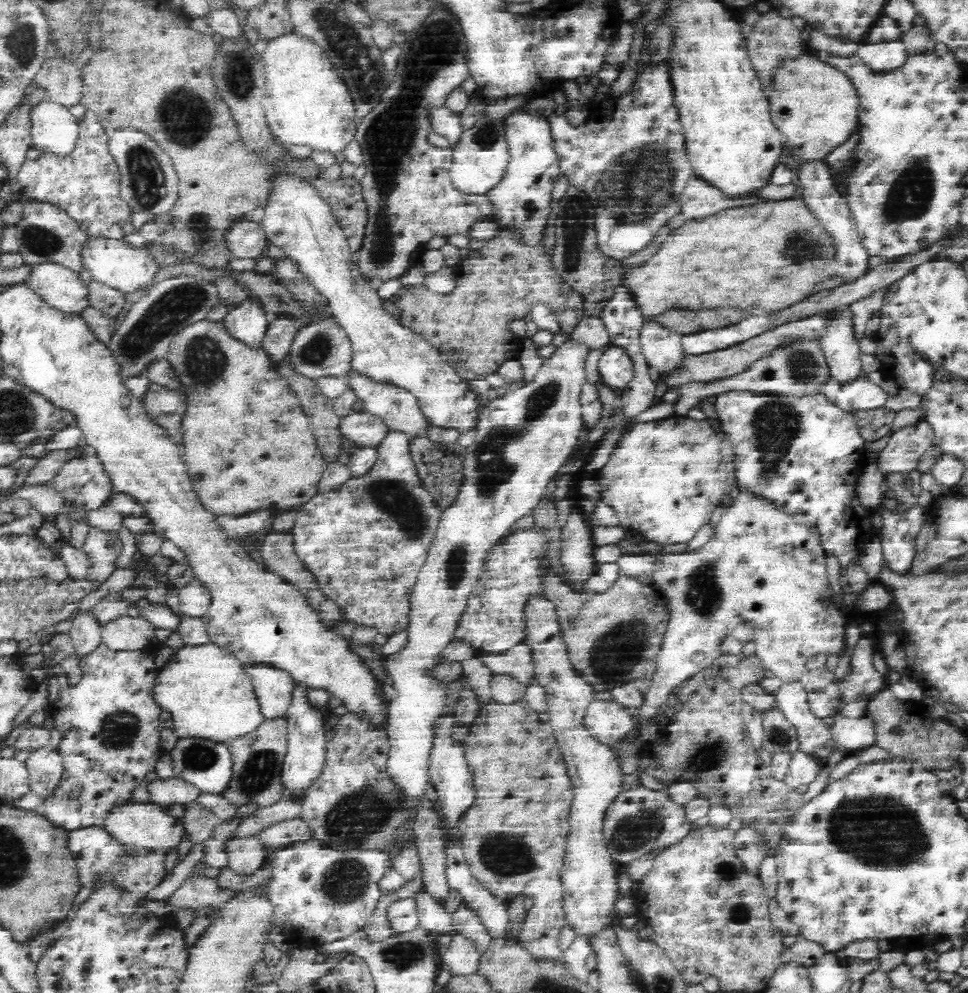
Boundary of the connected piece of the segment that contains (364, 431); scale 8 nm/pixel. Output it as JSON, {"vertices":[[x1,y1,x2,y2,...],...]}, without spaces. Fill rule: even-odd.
{"vertices":[[364,410,360,413,353,411,348,417,341,418,339,429,344,440,354,442,356,448,377,448,389,431,380,417]]}

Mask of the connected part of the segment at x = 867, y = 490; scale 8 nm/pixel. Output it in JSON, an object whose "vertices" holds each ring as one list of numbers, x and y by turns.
{"vertices":[[875,458,862,468,854,486,854,492,862,507,876,510,881,504,881,499,885,495,880,490,880,486,884,483,883,478,884,475,880,475,880,470,876,467]]}

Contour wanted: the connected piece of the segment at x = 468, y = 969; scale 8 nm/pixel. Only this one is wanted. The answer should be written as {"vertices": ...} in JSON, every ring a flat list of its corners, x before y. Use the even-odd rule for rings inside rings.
{"vertices":[[456,934,451,937,449,946,441,945,438,951,440,960,449,966,451,975,468,976,477,972,481,954,472,939]]}

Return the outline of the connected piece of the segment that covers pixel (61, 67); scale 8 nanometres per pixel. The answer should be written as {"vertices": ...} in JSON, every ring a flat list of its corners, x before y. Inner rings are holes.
{"vertices":[[53,54,45,58,40,71,34,77,34,84,44,88,48,99,66,108,80,103,82,79,79,66,67,58]]}

